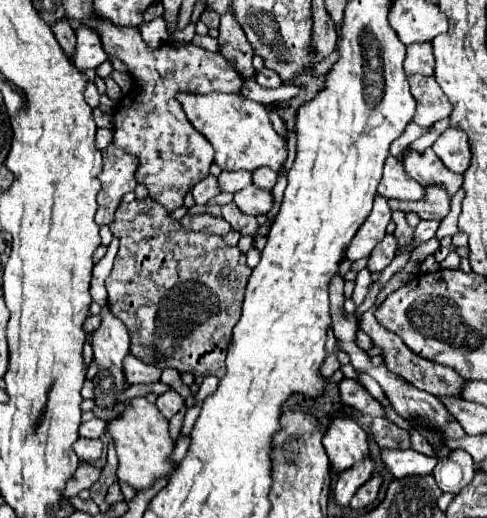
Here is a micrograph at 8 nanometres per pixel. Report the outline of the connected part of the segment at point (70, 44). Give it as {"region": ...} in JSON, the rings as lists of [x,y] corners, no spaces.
{"region":[[[60,20],[58,24],[54,24],[54,26],[52,26],[52,32],[54,32],[54,36],[56,36],[58,44],[62,46],[62,50],[66,52],[66,56],[68,56],[68,58],[70,58],[70,56],[74,56],[74,48],[76,48],[76,34],[74,34],[74,30],[72,30],[70,22],[68,22],[68,20]]]}

